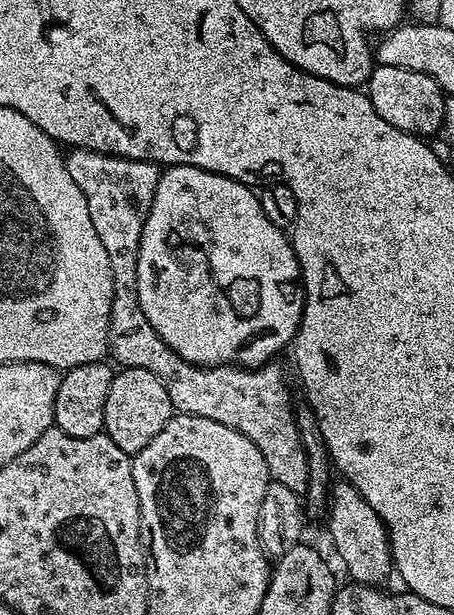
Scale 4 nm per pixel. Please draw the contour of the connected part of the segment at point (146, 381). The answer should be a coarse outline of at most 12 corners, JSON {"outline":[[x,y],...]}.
{"outline":[[121,367],[104,434],[132,457],[174,414],[163,381]]}

